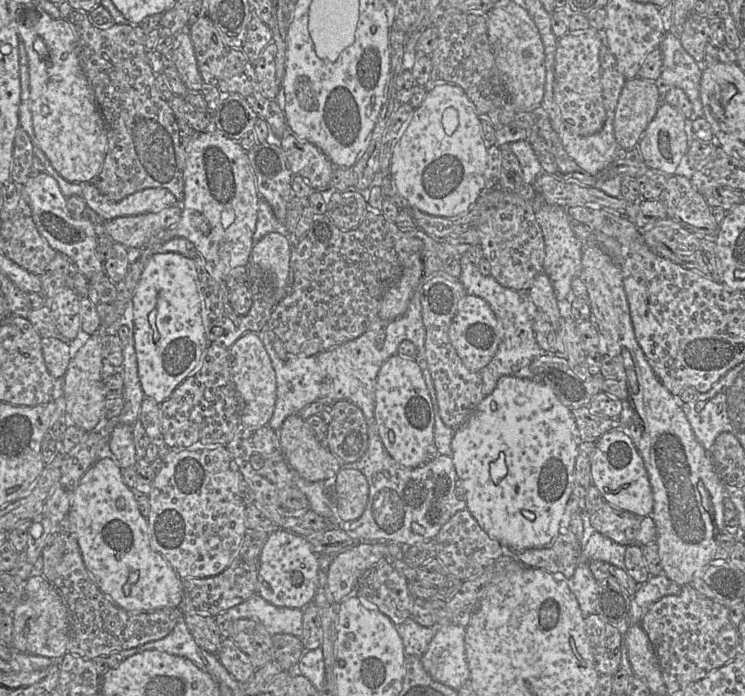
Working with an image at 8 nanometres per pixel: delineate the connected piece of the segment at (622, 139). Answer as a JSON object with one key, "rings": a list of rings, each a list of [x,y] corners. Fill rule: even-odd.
{"rings":[[[639,76],[626,81],[615,111],[614,135],[618,145],[625,150],[637,148],[638,142],[648,124],[654,118],[662,100],[662,89],[657,82]]]}

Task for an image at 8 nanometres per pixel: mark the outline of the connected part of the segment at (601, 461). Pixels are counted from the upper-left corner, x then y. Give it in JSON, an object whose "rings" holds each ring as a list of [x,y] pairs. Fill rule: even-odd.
{"rings":[[[612,430],[596,441],[591,459],[591,479],[611,506],[641,518],[652,514],[654,499],[648,472],[639,450],[627,433]]]}

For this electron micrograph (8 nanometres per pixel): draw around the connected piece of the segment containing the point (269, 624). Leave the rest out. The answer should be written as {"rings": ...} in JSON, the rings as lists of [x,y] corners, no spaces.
{"rings":[[[255,593],[224,613],[232,621],[240,618],[253,619],[262,624],[272,636],[289,634],[301,638],[303,612],[302,609],[275,606],[266,601],[260,594]]]}

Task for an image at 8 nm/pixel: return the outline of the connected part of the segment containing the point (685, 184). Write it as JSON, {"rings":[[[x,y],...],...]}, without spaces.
{"rings":[[[680,174],[668,176],[661,199],[669,218],[699,237],[716,241],[720,225],[690,178]]]}

